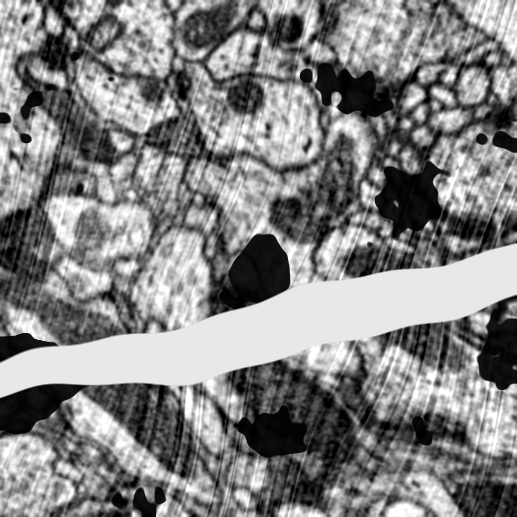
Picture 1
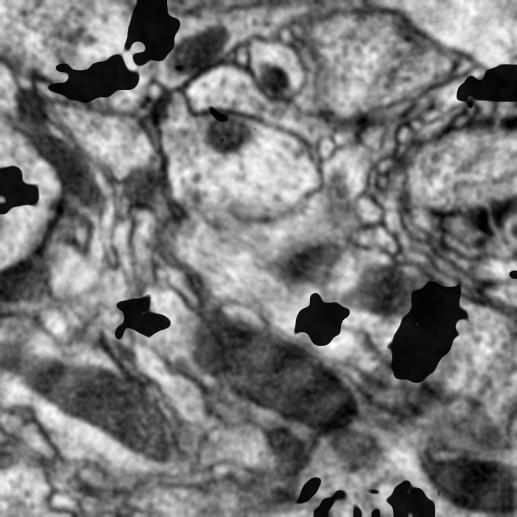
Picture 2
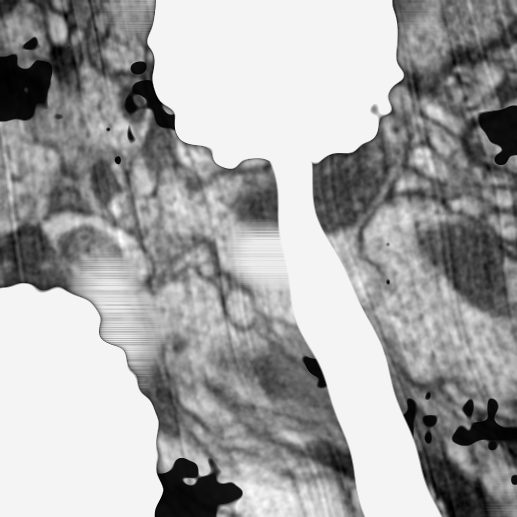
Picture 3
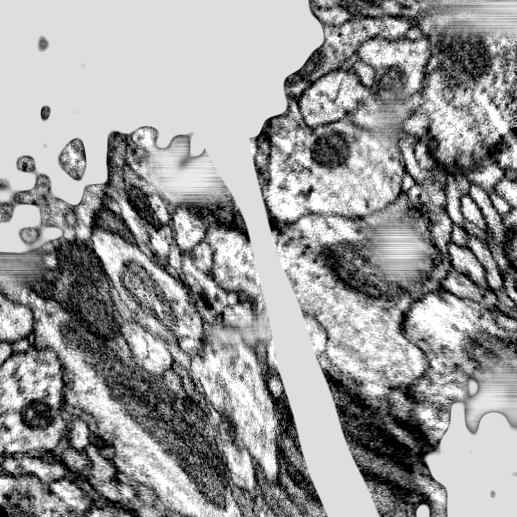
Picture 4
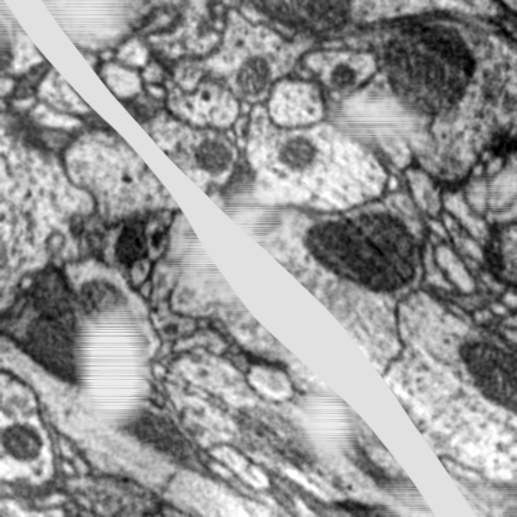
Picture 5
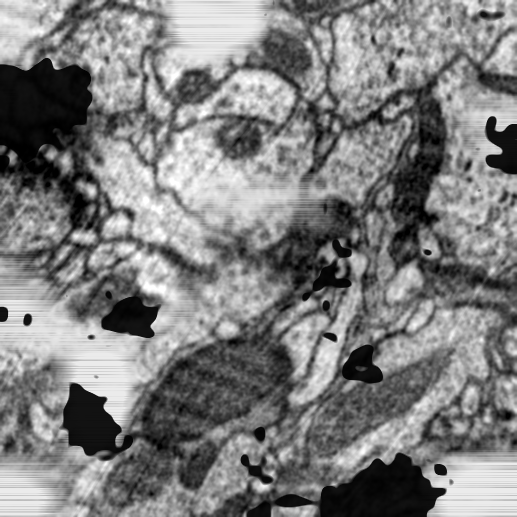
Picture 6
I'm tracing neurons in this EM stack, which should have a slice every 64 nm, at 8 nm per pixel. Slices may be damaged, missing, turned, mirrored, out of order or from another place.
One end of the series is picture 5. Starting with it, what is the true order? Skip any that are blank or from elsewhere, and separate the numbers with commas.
5, 3, 4, 1, 2, 6

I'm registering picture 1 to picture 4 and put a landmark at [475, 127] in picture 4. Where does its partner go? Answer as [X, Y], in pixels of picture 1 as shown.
[386, 62]

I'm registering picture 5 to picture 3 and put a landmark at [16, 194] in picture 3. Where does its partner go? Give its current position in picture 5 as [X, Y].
[46, 229]

